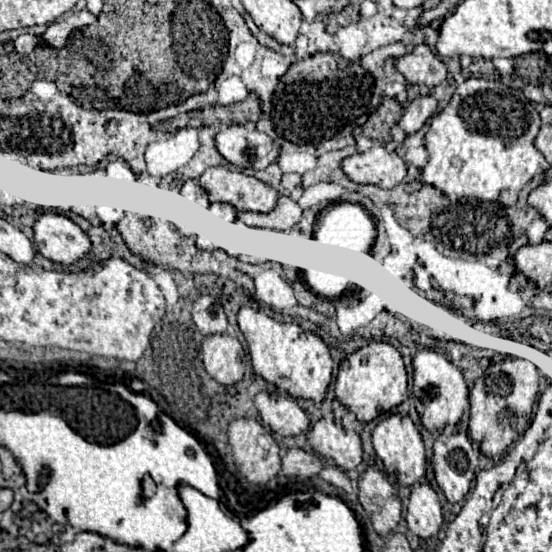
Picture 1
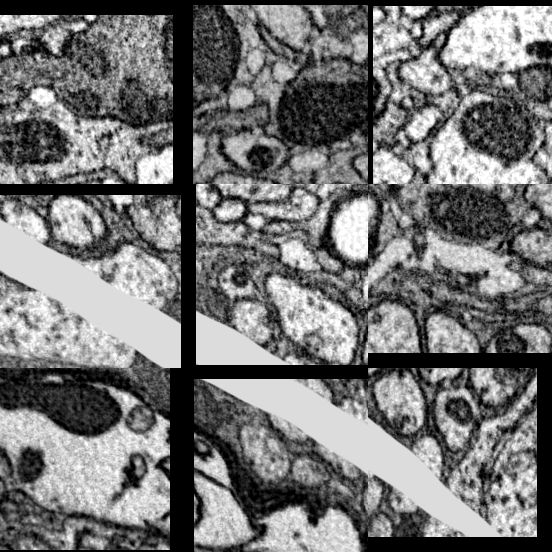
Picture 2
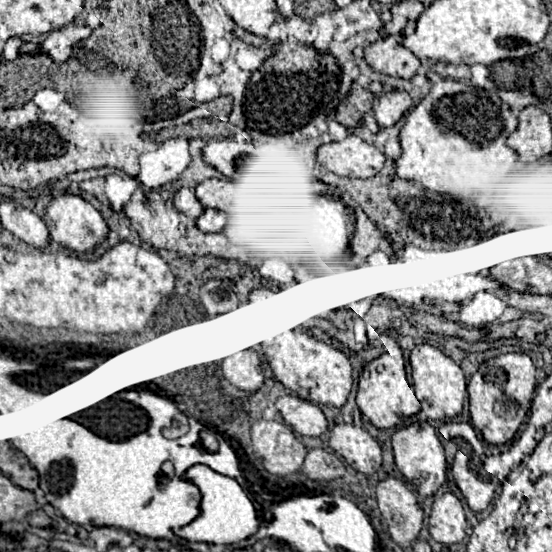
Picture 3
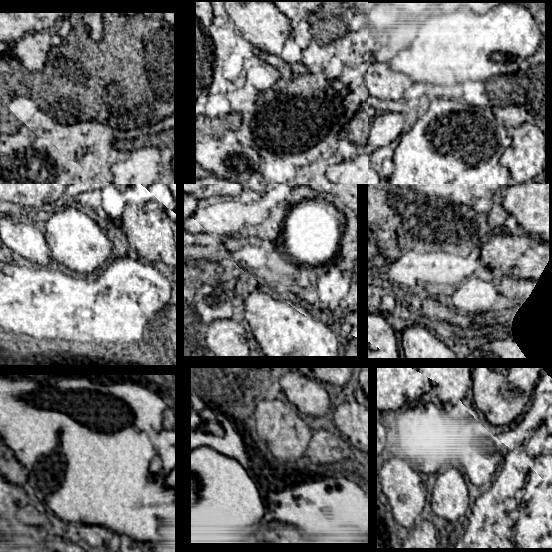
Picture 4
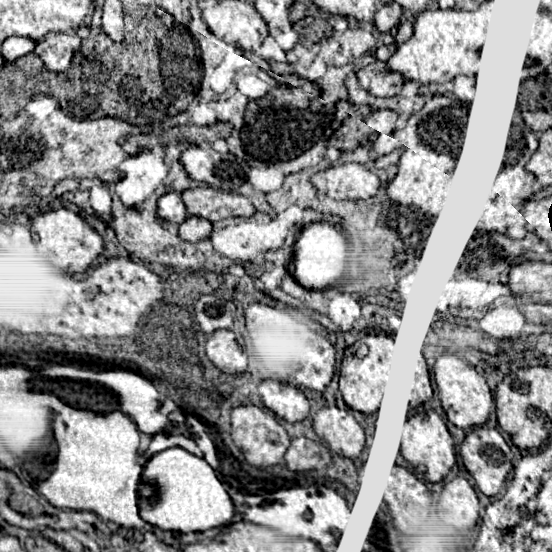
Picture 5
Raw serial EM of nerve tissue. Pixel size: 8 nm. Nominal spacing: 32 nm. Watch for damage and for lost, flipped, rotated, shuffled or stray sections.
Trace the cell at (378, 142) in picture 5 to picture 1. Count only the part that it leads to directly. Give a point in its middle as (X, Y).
(421, 109)

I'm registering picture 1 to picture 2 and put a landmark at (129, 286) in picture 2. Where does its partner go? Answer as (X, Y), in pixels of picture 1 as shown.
(117, 305)

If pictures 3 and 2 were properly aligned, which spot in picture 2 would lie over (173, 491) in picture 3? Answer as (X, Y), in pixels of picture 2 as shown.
(144, 483)

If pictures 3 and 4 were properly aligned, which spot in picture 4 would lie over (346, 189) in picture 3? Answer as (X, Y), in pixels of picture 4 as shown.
(338, 192)

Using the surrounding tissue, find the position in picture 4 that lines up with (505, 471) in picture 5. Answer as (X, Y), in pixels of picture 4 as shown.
(495, 463)

